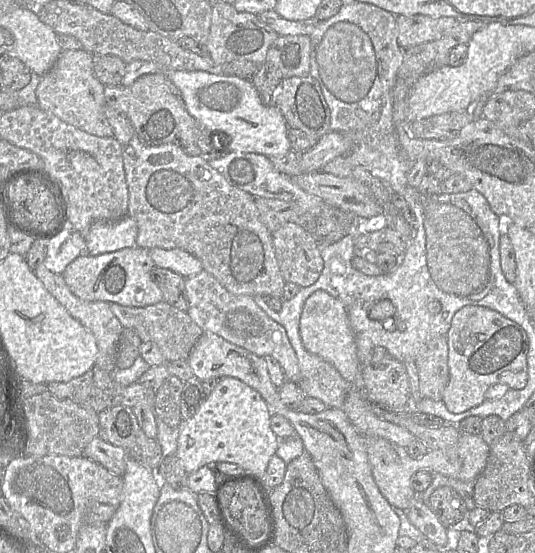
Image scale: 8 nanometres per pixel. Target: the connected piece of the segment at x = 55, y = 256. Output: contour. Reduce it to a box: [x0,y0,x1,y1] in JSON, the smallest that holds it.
[43,219,87,274]

